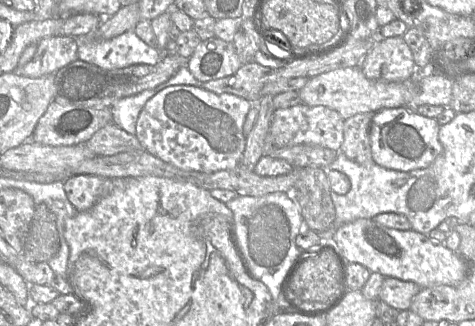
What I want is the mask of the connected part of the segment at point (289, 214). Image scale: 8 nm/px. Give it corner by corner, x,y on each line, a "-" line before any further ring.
275,192
262,196
238,195
225,205
233,213
234,240
248,271
268,288
278,310
286,277
302,251
295,239
305,225
296,202
290,193

